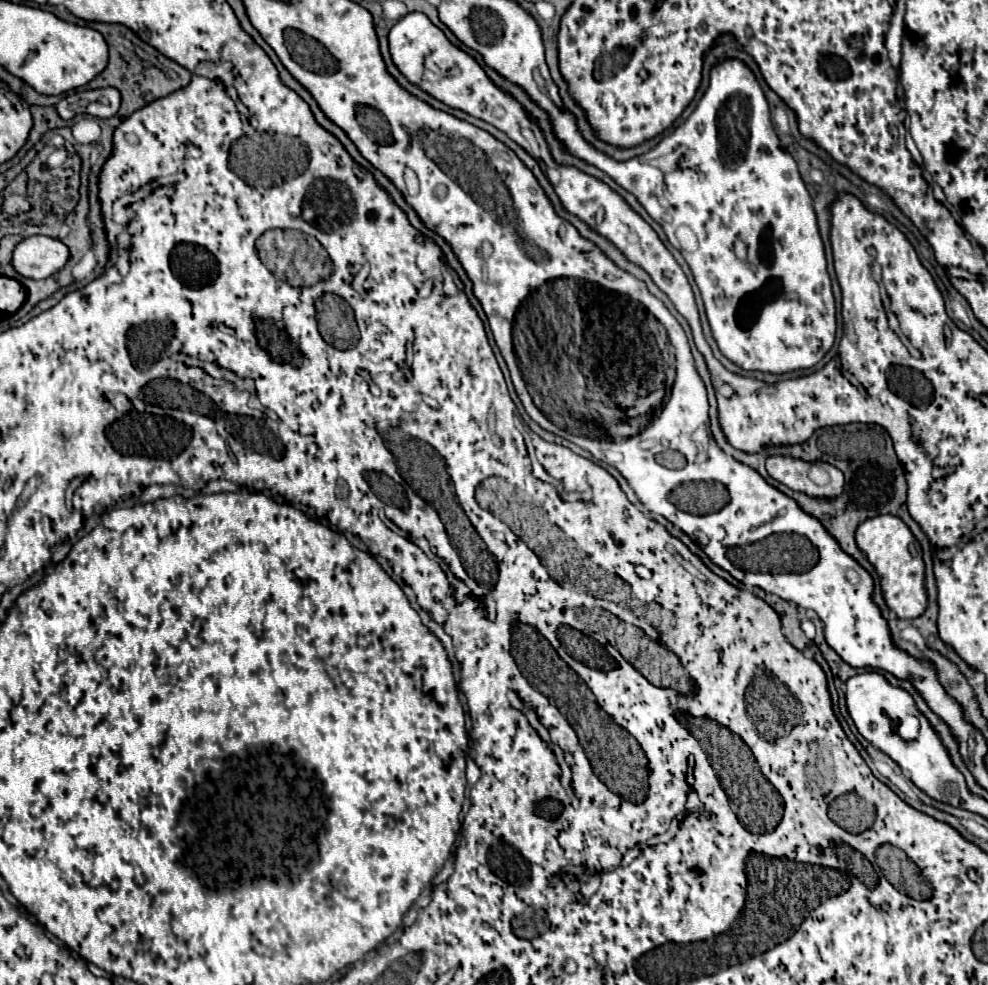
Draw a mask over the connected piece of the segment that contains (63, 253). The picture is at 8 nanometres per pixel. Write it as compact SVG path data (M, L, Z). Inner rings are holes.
M29 236L15 246L11 266L25 278L41 280L61 270L67 260L69 250L63 242L49 236Z

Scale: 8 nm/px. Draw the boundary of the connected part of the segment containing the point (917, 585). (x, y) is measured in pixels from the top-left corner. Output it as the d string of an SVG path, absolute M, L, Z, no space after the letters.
M875 516L861 522L855 530L855 542L859 550L867 556L875 572L879 574L883 600L897 614L899 620L913 620L925 612L927 594L925 594L925 568L921 560L921 548L907 528L907 524L897 516Z

